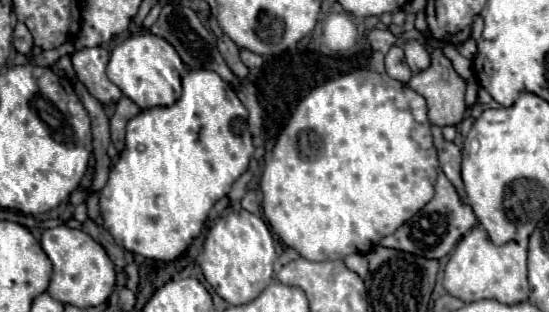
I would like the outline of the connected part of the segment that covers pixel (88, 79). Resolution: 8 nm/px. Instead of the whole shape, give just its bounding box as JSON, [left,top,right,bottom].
[72,47,122,105]

